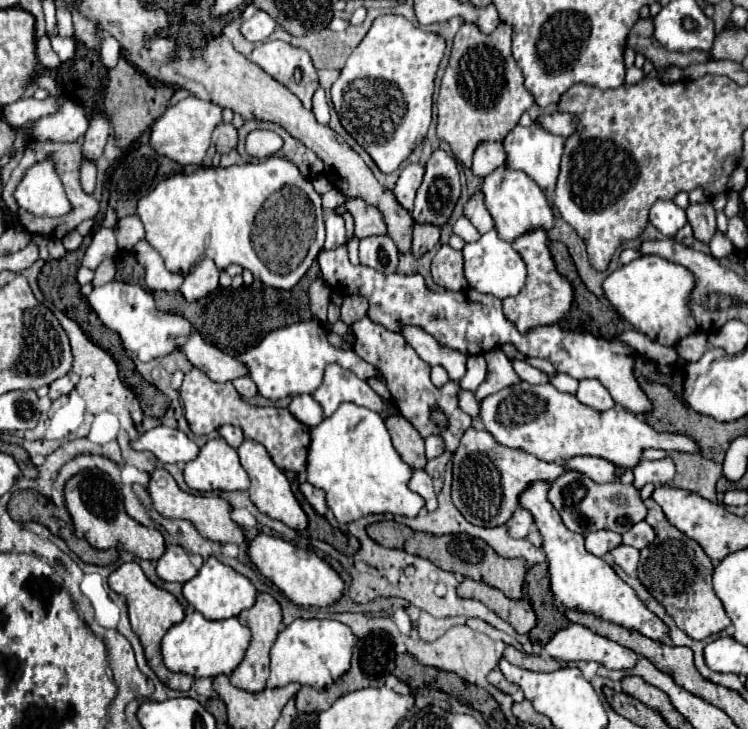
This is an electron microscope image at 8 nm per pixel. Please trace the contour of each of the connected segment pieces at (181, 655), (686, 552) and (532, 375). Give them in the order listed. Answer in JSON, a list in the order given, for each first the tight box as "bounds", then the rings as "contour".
[{"bounds":[162,612,250,678],"contour":[[[190,612],[178,624],[174,624],[162,638],[162,658],[174,672],[184,672],[194,678],[214,678],[218,674],[232,674],[232,670],[244,658],[250,642],[250,628],[240,624],[238,618],[206,620],[200,612]]]},{"bounds":[638,498,730,640],"contour":[[[652,498],[644,500],[644,504],[648,508],[646,522],[656,530],[656,540],[650,548],[640,550],[642,556],[638,566],[638,578],[642,580],[642,584],[660,604],[664,604],[676,626],[694,640],[704,640],[706,636],[730,626],[730,618],[726,616],[720,598],[712,590],[712,560],[704,554],[700,544],[684,536],[666,520],[664,512]]]},{"bounds":[512,360,550,384],"contour":[[[514,360],[512,364],[514,364],[514,368],[516,368],[516,374],[518,374],[520,380],[524,380],[524,382],[530,382],[530,384],[548,384],[548,382],[550,382],[550,376],[548,376],[546,372],[542,372],[542,370],[538,370],[538,368],[530,366],[530,364],[524,362],[524,360]]]}]

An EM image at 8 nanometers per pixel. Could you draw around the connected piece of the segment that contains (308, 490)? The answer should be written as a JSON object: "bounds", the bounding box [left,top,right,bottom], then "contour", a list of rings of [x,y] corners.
{"bounds":[300,482,328,514],"contour":[[[304,482],[304,484],[300,486],[300,492],[302,492],[304,498],[310,502],[310,506],[316,510],[316,514],[324,514],[324,512],[328,510],[326,500],[324,500],[324,492],[322,492],[320,488],[316,488],[316,486]]]}

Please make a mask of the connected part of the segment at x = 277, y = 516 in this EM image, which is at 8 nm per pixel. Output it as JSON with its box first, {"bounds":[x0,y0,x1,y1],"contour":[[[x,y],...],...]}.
{"bounds":[236,440,308,530],"contour":[[[244,440],[244,442],[236,448],[236,452],[238,452],[238,456],[240,456],[242,468],[244,468],[246,474],[250,476],[250,482],[252,482],[252,484],[250,484],[248,492],[250,492],[250,500],[254,502],[254,506],[256,506],[262,514],[266,514],[266,516],[270,516],[270,518],[274,518],[274,520],[284,522],[284,524],[286,524],[288,528],[292,528],[292,530],[304,530],[306,524],[308,524],[308,518],[306,518],[304,510],[300,508],[298,500],[294,498],[288,478],[286,478],[284,472],[272,462],[272,458],[268,456],[266,448],[264,448],[260,442],[256,442],[256,440]]]}

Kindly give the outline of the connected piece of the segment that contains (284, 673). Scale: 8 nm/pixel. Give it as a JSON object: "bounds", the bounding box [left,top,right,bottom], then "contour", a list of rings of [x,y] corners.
{"bounds":[268,618,356,688],"contour":[[[296,618],[290,626],[286,626],[276,642],[270,648],[270,678],[268,688],[286,686],[288,682],[300,682],[302,686],[324,688],[340,678],[350,668],[352,646],[356,644],[356,636],[352,630],[338,620],[304,620]]]}

